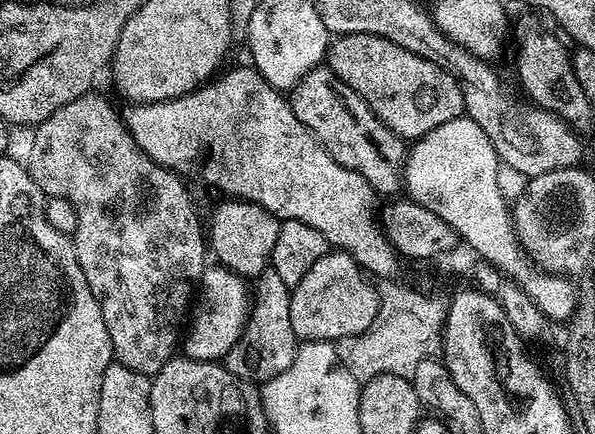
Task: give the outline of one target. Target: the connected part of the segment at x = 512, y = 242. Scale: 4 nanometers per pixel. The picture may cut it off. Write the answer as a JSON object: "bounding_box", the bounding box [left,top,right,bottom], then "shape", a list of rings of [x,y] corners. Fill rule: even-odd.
{"bounding_box":[401,116,576,323],"shape":[[[464,116],[449,120],[449,124],[441,124],[441,128],[433,128],[424,138],[410,143],[401,182],[410,201],[419,202],[429,212],[437,212],[464,243],[476,250],[478,257],[489,260],[499,273],[517,282],[552,323],[566,323],[575,310],[576,287],[572,283],[570,286],[566,277],[536,272],[529,265],[528,257],[516,241],[509,202],[499,191],[499,170],[501,163],[493,144],[489,144],[489,136]]]}

